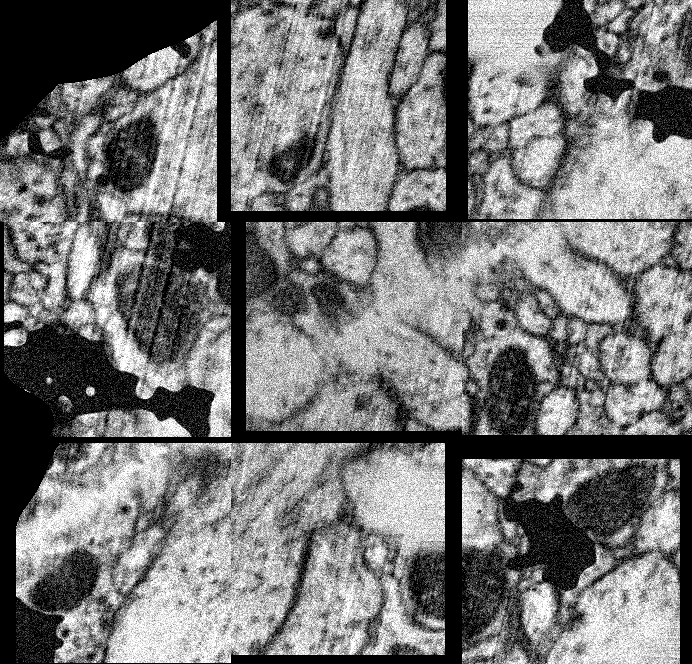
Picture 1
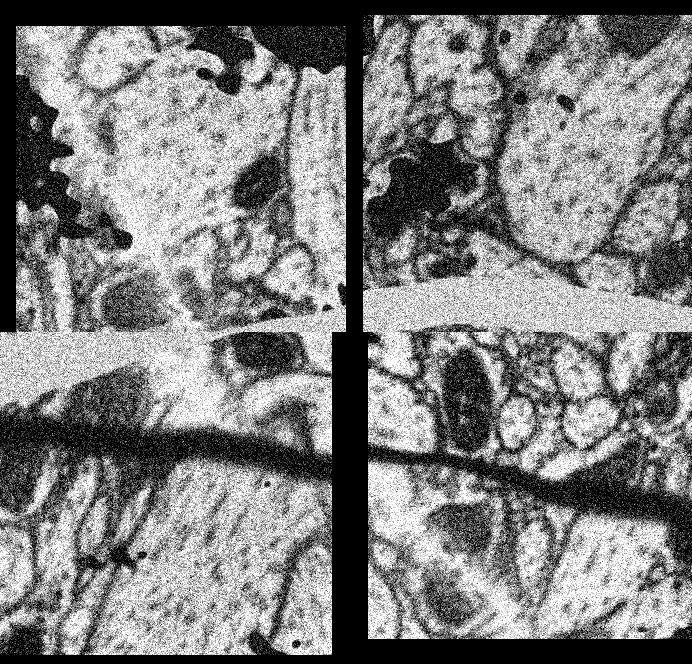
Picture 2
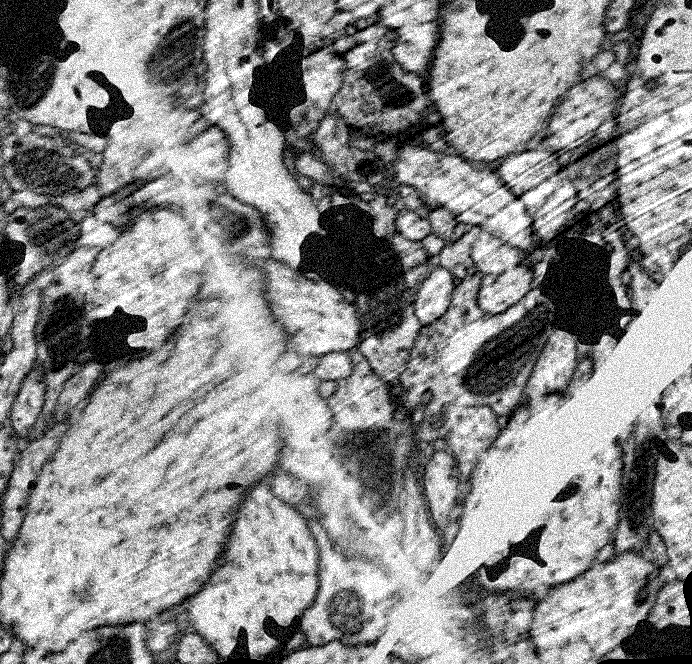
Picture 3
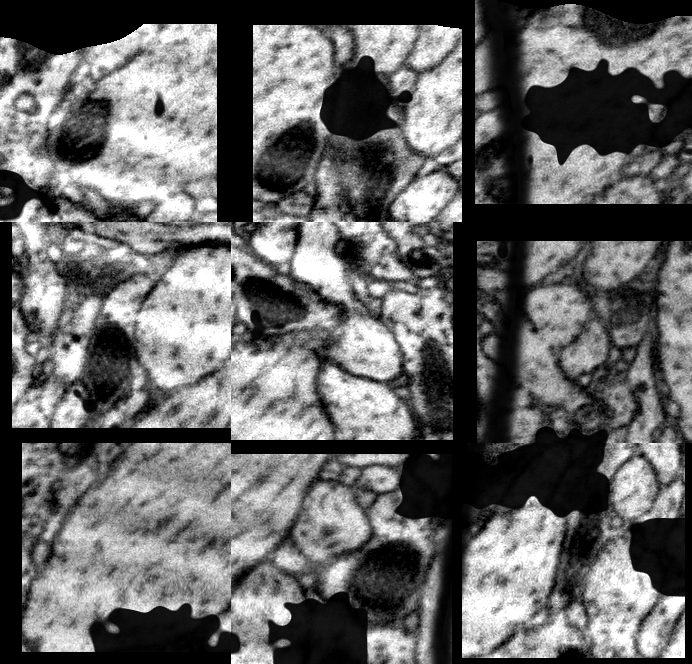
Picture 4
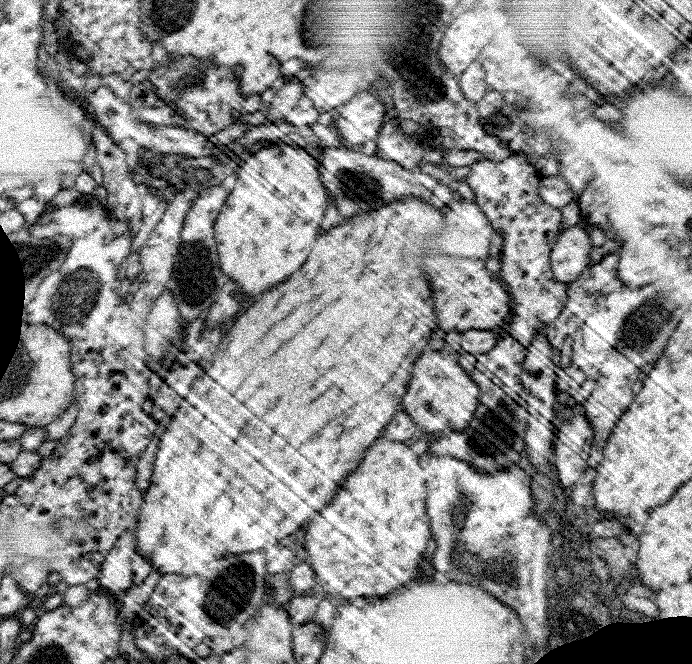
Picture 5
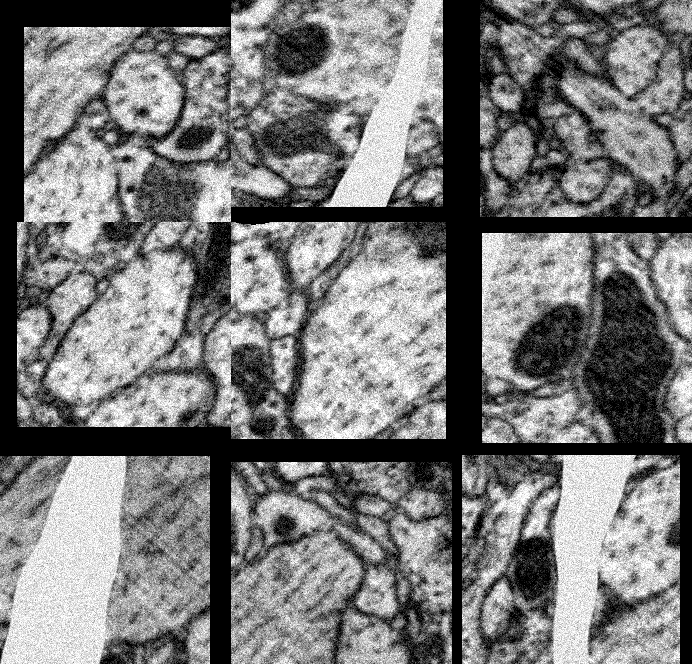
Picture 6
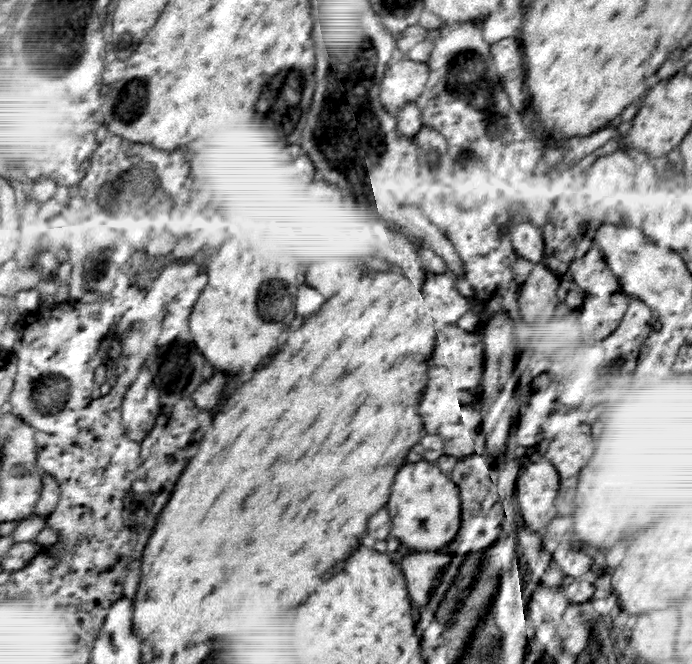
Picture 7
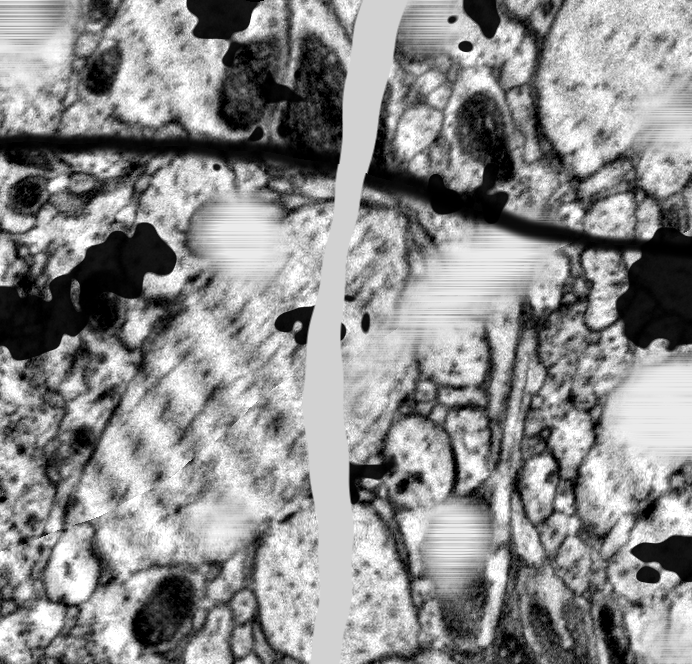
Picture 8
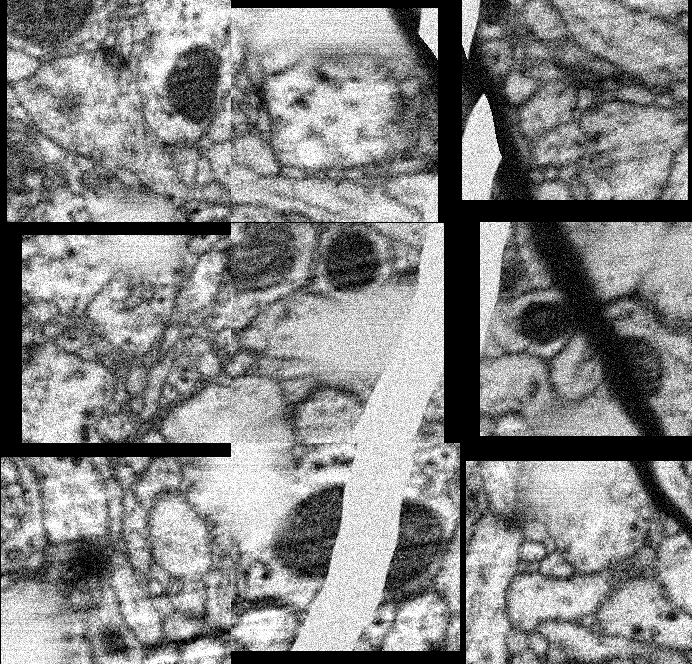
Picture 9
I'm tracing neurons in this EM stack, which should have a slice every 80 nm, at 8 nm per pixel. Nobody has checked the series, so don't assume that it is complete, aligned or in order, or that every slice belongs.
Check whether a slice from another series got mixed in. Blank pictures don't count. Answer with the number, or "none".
9

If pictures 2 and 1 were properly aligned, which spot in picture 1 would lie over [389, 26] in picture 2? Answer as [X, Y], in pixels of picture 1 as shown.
[438, 43]

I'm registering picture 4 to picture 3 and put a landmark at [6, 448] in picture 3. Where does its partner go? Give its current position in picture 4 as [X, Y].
[44, 474]

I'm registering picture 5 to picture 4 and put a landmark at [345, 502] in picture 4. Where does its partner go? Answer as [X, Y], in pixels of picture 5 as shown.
[447, 366]

